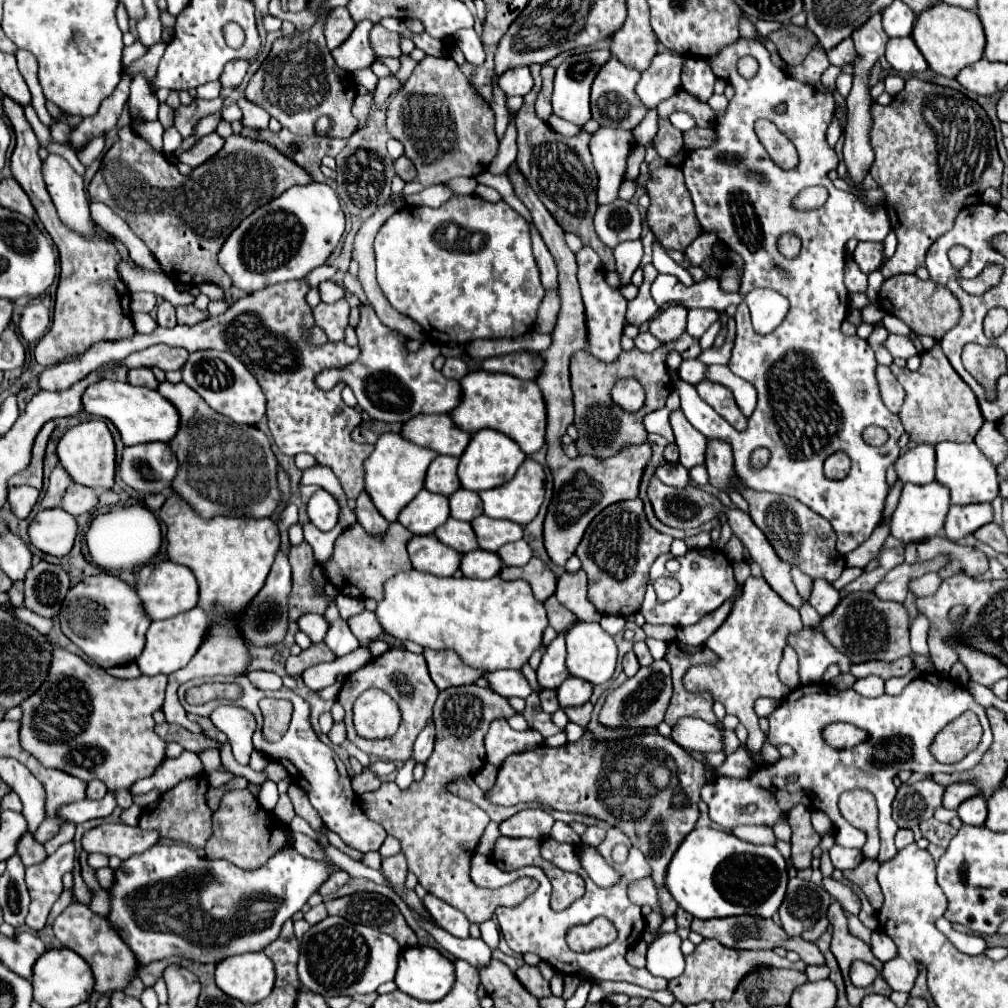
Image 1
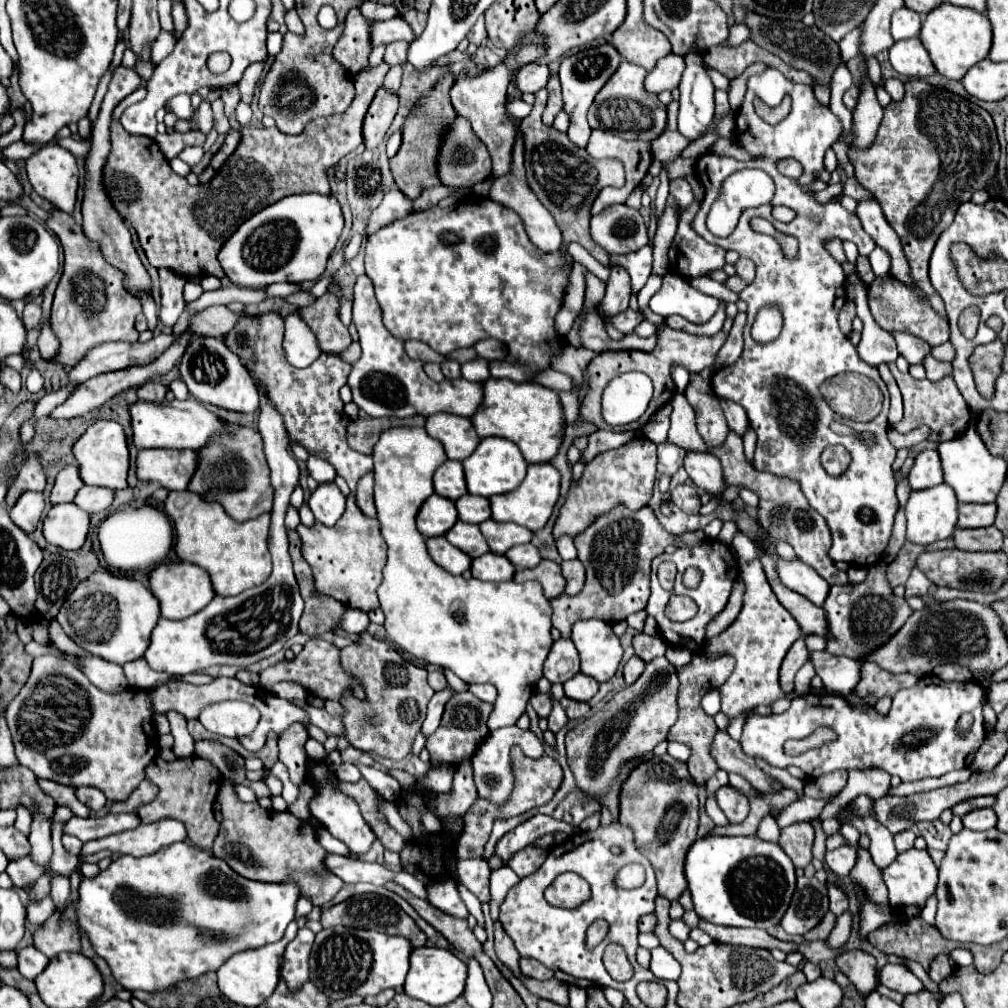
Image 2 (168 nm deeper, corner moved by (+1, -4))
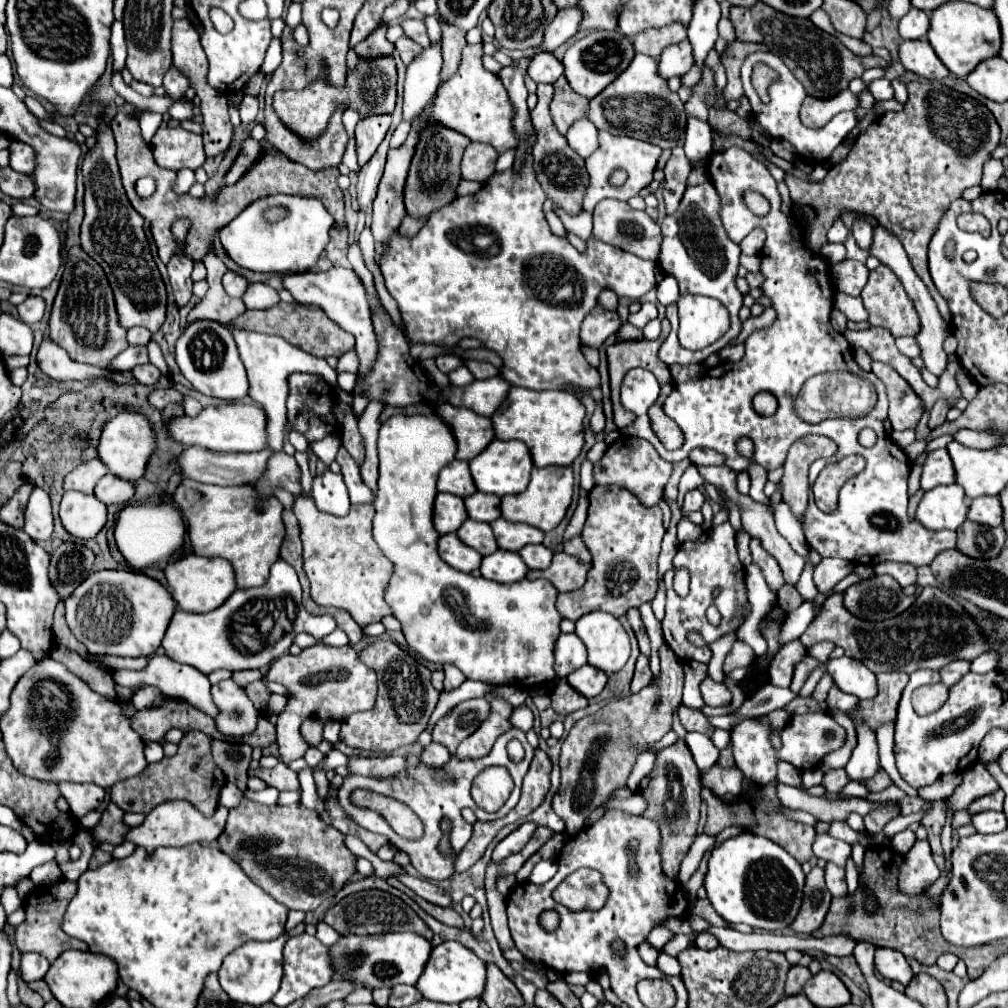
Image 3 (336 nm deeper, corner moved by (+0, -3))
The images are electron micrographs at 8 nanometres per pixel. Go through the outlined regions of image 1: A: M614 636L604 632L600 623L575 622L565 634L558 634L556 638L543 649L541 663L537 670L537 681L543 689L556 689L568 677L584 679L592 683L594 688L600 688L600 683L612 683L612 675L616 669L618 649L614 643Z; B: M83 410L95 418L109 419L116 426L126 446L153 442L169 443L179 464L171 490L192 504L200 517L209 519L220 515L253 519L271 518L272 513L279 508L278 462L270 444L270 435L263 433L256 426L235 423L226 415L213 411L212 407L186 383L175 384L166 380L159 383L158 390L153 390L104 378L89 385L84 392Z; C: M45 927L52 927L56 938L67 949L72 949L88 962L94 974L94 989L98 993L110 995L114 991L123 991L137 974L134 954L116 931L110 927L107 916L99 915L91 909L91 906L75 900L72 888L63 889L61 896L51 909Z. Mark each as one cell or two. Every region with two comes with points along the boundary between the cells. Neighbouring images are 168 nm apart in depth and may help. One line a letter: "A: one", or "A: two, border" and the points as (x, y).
A: two, border (565, 634), (565, 662), (567, 671), (571, 675)
B: two, border (156, 390), (172, 403), (179, 414), (178, 429), (169, 442)
C: two, border (74, 900), (53, 920), (52, 926)

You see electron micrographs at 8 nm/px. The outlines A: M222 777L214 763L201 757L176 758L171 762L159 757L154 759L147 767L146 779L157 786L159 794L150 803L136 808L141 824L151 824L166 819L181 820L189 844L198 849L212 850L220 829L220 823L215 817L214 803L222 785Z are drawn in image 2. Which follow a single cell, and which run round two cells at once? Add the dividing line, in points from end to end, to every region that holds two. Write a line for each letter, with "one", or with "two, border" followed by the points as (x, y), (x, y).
A: one

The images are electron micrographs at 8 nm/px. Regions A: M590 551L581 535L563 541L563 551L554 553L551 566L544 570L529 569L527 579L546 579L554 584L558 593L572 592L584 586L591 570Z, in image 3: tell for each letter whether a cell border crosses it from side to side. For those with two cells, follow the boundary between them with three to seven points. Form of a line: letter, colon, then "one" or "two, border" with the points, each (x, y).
A: two, border (562, 551), (576, 555), (582, 561), (590, 563)

